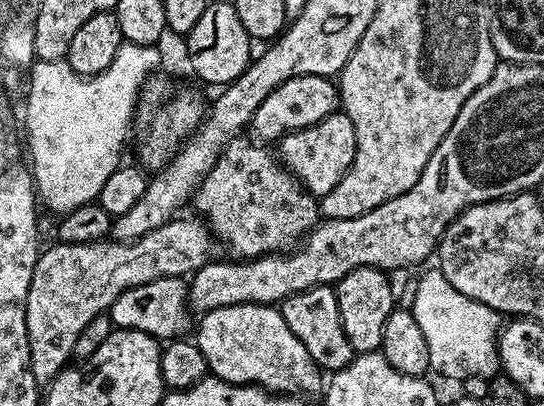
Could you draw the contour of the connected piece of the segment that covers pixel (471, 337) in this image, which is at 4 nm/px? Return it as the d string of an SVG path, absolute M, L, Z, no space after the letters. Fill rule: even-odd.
M432 268L417 282L417 291L413 294L411 309L423 336L427 336L427 352L431 352L430 367L438 370L445 378L464 380L471 376L483 376L490 379L499 370L499 351L497 336L503 325L502 315L487 308L463 292L455 292L439 268Z

